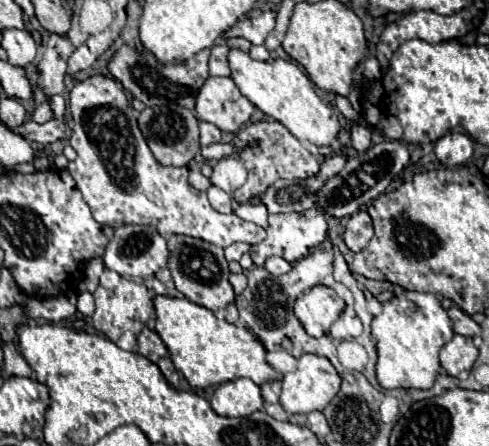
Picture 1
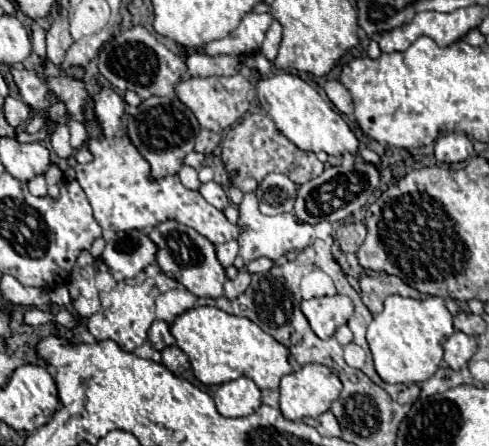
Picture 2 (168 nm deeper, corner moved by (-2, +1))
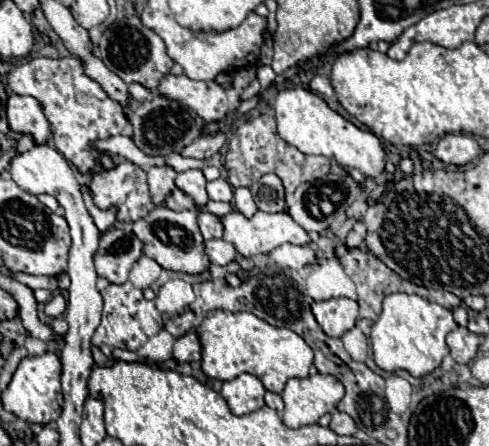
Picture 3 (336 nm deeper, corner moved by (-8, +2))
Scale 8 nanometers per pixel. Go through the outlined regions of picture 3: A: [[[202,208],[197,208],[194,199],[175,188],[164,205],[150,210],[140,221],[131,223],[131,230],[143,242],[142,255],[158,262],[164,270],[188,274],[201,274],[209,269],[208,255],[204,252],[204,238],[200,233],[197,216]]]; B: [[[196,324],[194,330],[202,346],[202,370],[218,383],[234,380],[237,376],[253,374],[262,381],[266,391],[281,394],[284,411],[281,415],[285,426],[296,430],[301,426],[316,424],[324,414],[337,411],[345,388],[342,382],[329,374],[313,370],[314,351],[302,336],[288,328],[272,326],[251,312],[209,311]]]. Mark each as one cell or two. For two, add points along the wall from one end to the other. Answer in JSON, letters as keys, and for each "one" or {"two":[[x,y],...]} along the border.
{"A":{"two":[[163,205],[174,210],[195,207]]},"B":{"two":[[312,371],[305,377],[292,377],[284,385],[281,393]]}}

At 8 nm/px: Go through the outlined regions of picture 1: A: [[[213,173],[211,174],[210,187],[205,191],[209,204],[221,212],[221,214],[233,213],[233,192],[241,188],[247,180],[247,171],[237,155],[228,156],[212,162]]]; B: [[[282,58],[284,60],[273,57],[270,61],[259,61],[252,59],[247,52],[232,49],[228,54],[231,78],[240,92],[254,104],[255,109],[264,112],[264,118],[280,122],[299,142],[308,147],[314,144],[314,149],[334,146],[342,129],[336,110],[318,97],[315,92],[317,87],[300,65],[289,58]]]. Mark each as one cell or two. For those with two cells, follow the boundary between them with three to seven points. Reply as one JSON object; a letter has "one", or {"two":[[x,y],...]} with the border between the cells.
{"A":{"two":[[211,185],[217,185],[231,196]]},"B":"one"}

